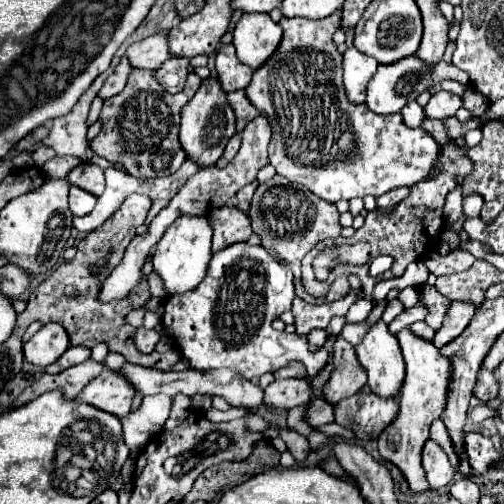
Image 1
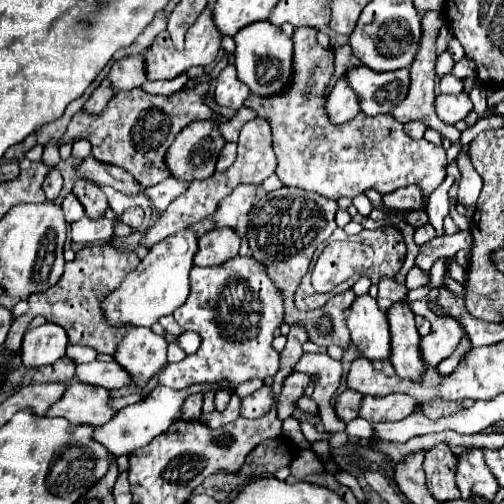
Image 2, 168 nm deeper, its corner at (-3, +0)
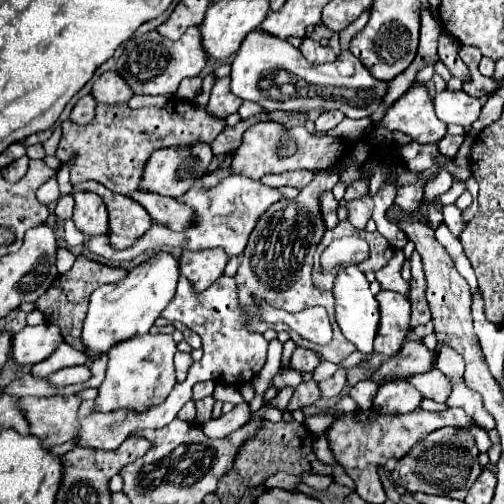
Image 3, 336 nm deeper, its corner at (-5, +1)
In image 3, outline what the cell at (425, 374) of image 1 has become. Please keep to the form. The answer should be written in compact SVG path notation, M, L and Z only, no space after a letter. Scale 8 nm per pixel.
M392 290L378 292L376 300L380 304L380 324L374 338L374 352L394 356L410 328L410 302Z

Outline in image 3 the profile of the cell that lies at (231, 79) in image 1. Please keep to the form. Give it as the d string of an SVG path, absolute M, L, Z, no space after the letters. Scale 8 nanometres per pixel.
M220 78L216 80L216 84L212 86L212 94L210 94L210 102L206 106L208 114L218 118L218 120L224 120L226 116L238 112L240 108L240 98L236 98L232 92L230 92L230 86L228 86L228 78Z

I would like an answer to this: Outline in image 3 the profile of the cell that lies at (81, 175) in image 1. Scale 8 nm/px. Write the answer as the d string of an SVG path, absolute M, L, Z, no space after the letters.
M74 192L74 224L86 236L100 236L108 232L108 214L100 196L92 192Z

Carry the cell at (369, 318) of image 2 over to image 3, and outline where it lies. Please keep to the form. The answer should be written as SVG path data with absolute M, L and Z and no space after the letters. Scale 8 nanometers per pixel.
M346 266L338 270L336 280L334 280L334 318L342 330L342 334L356 344L360 352L372 352L372 338L376 336L378 322L380 322L380 310L374 294L370 292L370 284L366 276L356 268L356 266Z

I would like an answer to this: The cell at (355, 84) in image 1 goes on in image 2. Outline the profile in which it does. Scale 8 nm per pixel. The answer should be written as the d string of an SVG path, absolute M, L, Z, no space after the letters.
M346 73L338 77L330 97L328 97L328 107L326 111L330 113L332 123L344 123L348 119L354 119L360 111L360 101L354 89L348 85Z

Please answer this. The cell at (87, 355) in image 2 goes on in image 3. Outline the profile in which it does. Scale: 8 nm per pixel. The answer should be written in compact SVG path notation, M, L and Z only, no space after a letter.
M62 342L54 354L50 354L46 360L42 360L40 364L34 364L30 374L34 378L46 378L48 374L56 372L58 368L66 368L66 366L76 366L76 364L86 364L86 358L80 350L70 348L66 342Z

